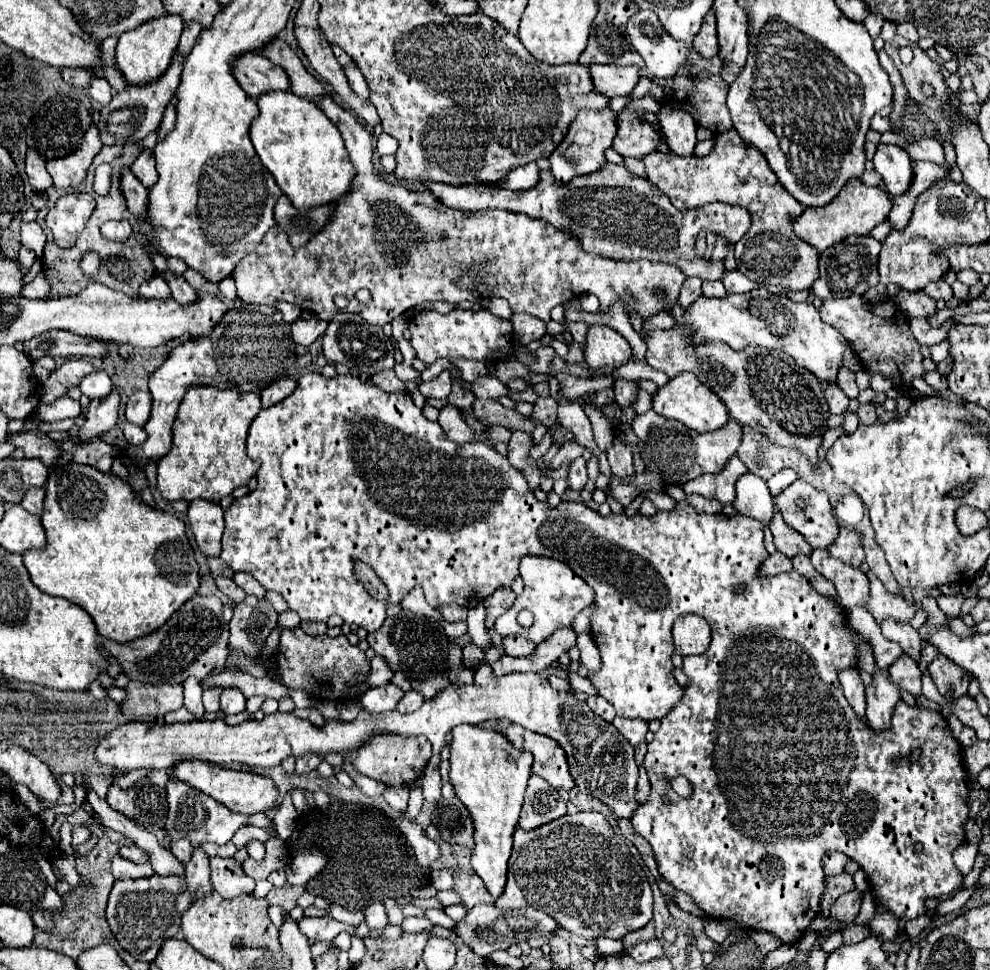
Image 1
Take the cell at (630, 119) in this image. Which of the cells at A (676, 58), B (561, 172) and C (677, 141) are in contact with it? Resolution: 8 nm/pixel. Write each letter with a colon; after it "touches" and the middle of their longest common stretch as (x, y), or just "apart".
A: apart
B: touches (615, 134)
C: touches (660, 135)

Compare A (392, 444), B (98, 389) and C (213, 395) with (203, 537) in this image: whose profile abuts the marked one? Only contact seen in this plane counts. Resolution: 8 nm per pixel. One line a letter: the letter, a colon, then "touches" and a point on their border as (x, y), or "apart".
A: touches (222, 533)
B: apart
C: touches (205, 499)

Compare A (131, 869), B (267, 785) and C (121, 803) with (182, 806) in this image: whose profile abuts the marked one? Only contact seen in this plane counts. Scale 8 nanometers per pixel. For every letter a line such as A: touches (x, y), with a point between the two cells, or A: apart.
A: apart
B: touches (213, 798)
C: touches (166, 794)

